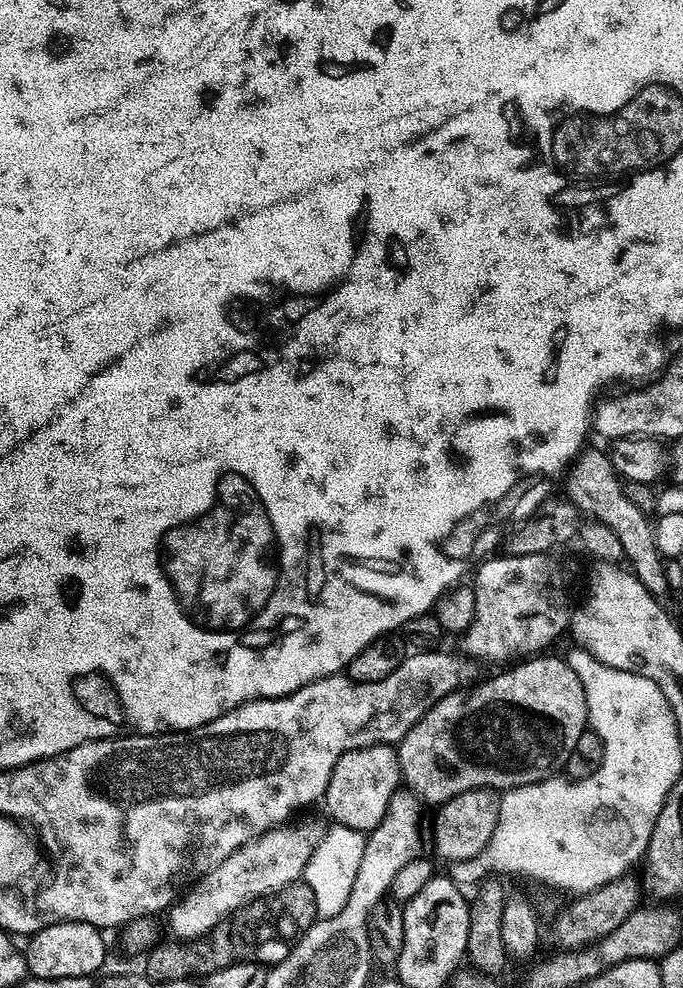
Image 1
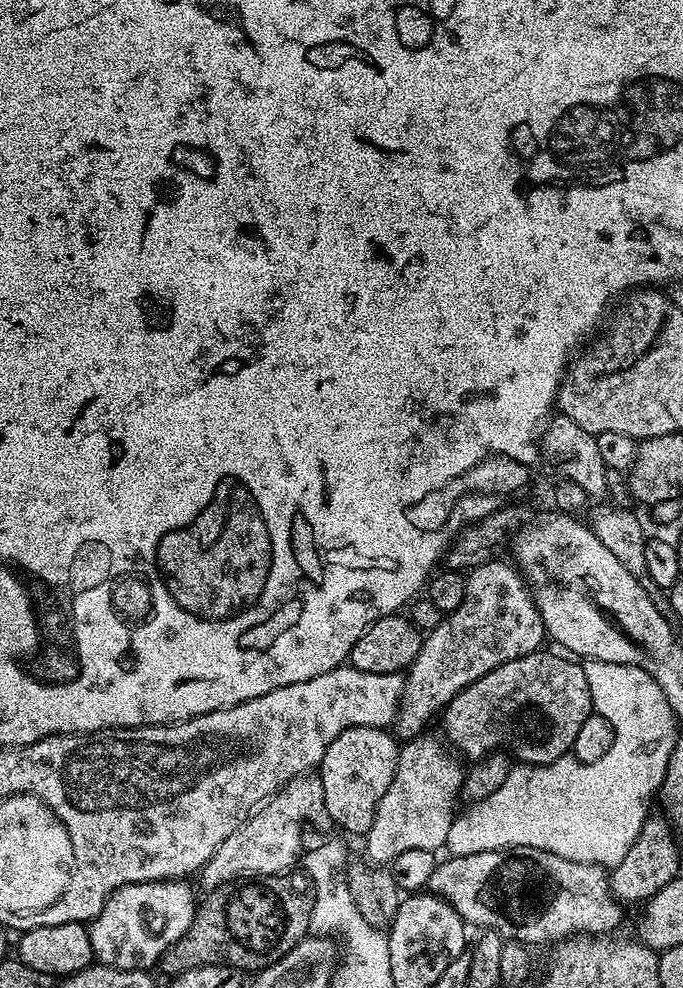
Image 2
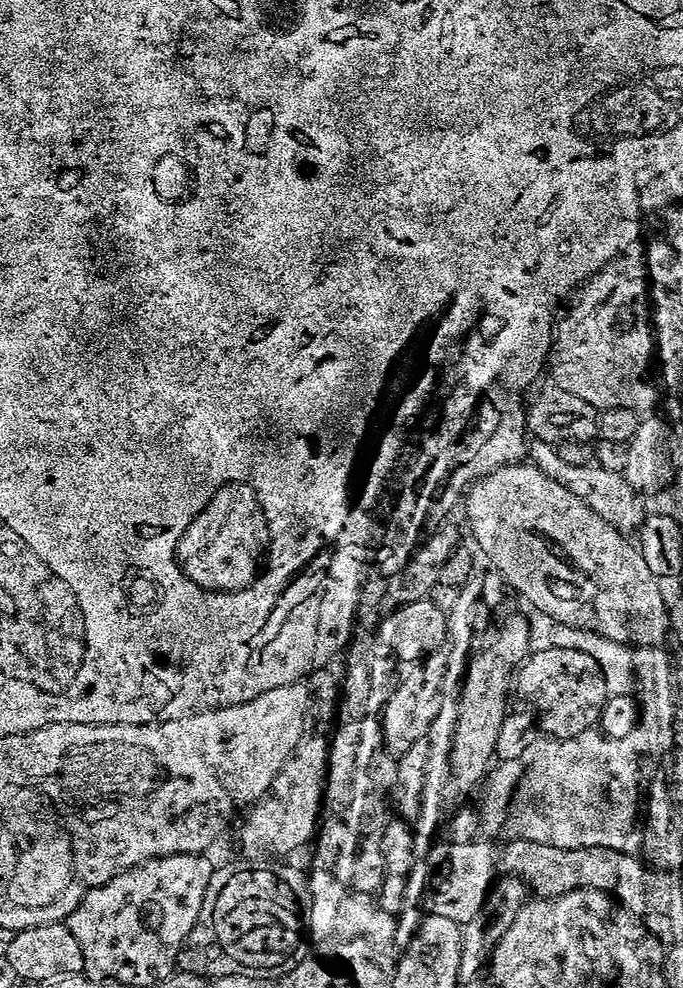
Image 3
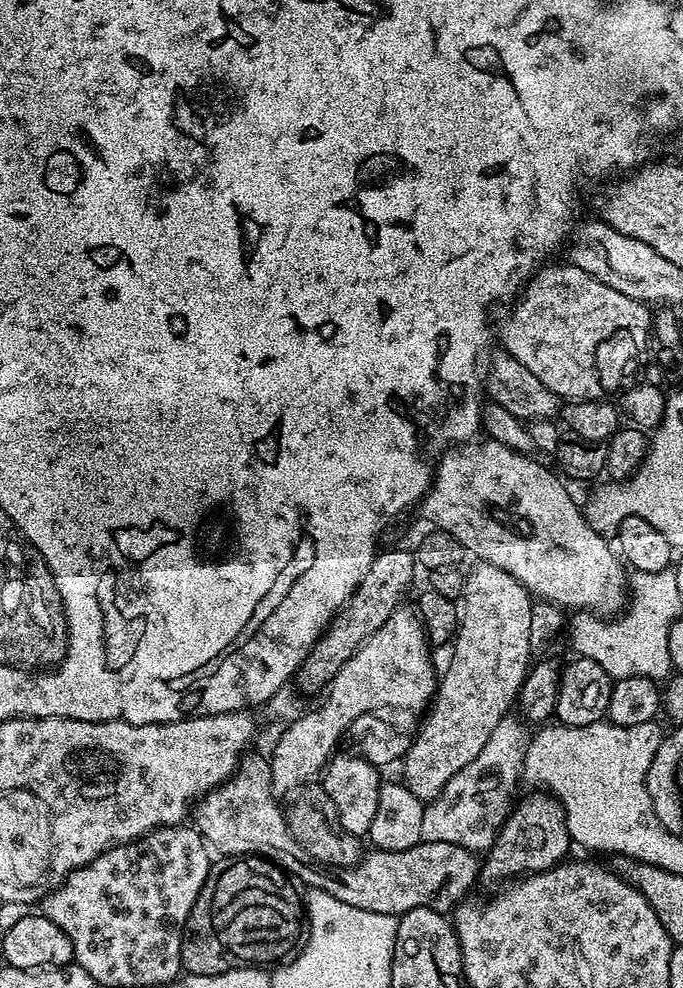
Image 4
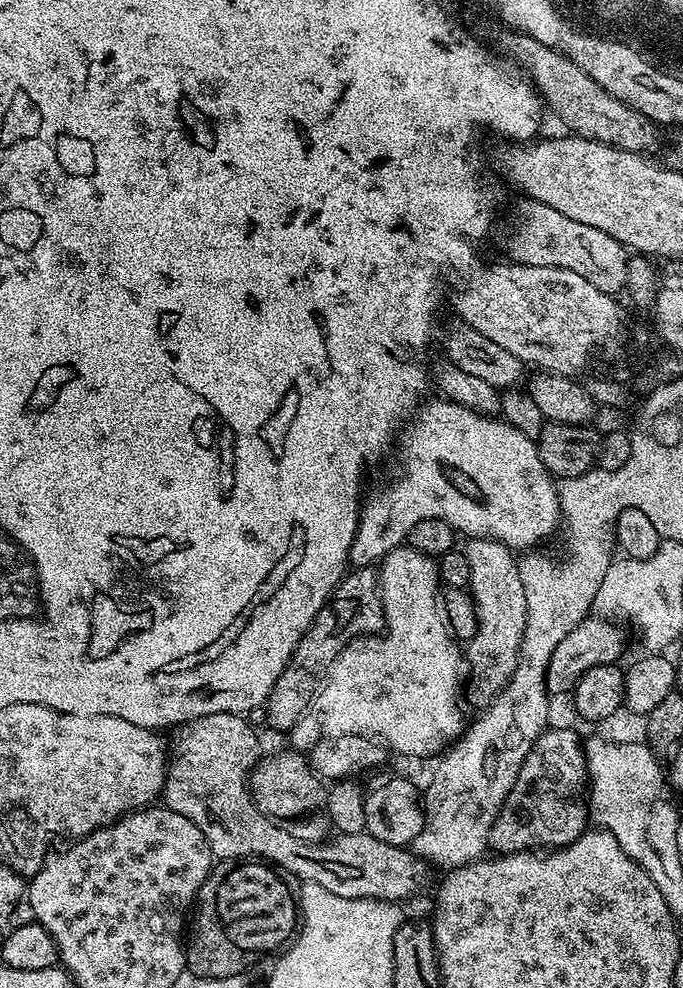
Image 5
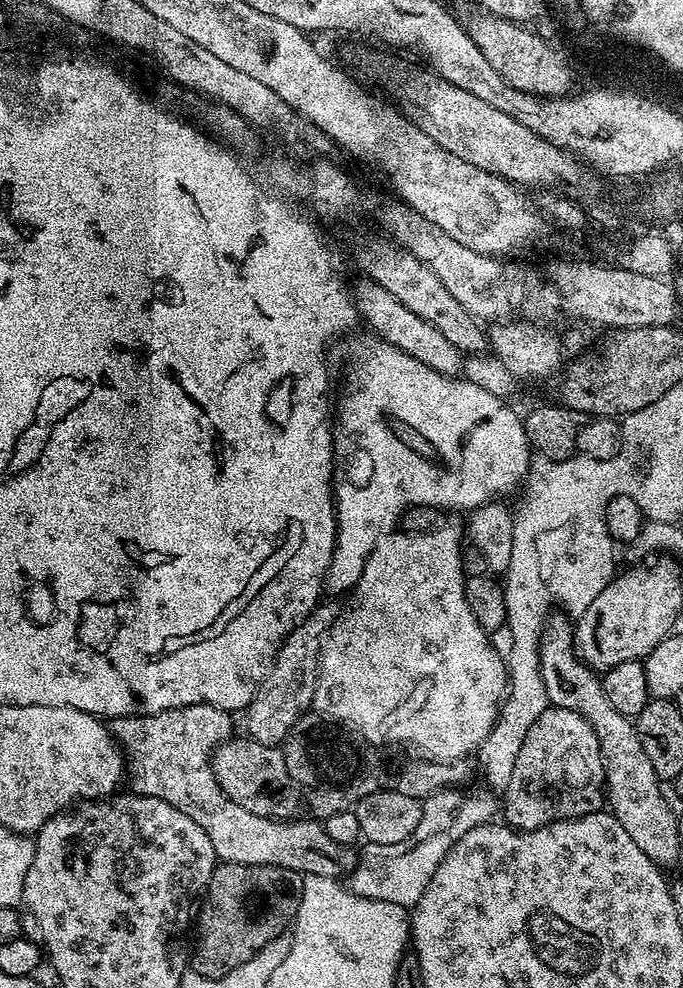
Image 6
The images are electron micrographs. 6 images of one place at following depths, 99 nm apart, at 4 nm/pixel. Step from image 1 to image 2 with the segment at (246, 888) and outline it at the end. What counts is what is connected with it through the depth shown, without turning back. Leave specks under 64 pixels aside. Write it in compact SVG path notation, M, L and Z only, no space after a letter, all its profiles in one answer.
M316 774L295 776L271 800L257 808L237 832L230 834L230 838L226 838L226 842L222 842L222 846L218 846L212 859L200 869L198 879L200 879L201 886L204 887L204 890L211 890L227 885L229 882L239 881L241 878L263 878L287 873L289 871L287 868L292 868L295 864L297 867L298 861L305 851L304 831L307 828L313 828L316 832L333 831L334 828L330 814L326 810L322 782L319 775Z

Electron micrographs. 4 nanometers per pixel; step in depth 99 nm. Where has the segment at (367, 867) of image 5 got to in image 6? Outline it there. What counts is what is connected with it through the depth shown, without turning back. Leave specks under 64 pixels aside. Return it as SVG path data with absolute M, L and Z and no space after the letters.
M209 704L182 706L174 710L162 710L158 714L145 716L118 716L111 721L110 731L116 737L117 744L122 746L126 776L132 780L131 791L138 796L162 798L162 802L170 802L174 810L182 810L206 830L210 838L210 846L214 846L217 861L225 864L261 864L262 866L278 866L289 868L304 876L334 876L344 878L356 869L358 852L355 847L334 842L330 834L326 834L323 823L315 818L293 818L290 820L271 820L258 814L250 814L250 810L242 810L238 802L231 800L222 790L222 786L214 778L211 753L233 735L233 713L225 708Z

